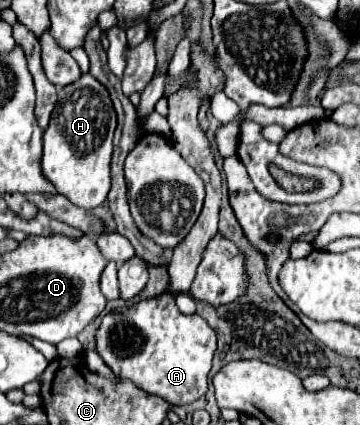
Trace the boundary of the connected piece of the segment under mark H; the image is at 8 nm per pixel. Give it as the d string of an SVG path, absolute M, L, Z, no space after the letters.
M85 74L71 86L59 90L59 102L53 110L49 128L43 134L43 174L53 182L59 194L67 196L79 208L93 210L107 200L111 188L115 126L117 118L111 98L91 74Z

